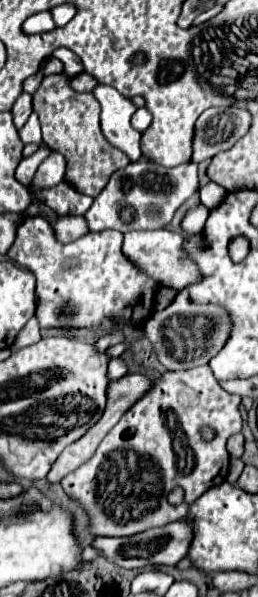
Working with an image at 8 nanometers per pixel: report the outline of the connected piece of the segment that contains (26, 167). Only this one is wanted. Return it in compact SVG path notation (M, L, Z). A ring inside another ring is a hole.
M42 145L34 155L24 157L24 159L20 161L20 165L16 167L16 179L18 179L22 185L28 187L28 185L32 183L32 177L34 177L34 173L36 173L38 165L40 165L42 159L46 159L50 153L52 153L52 149L46 147L46 145Z

